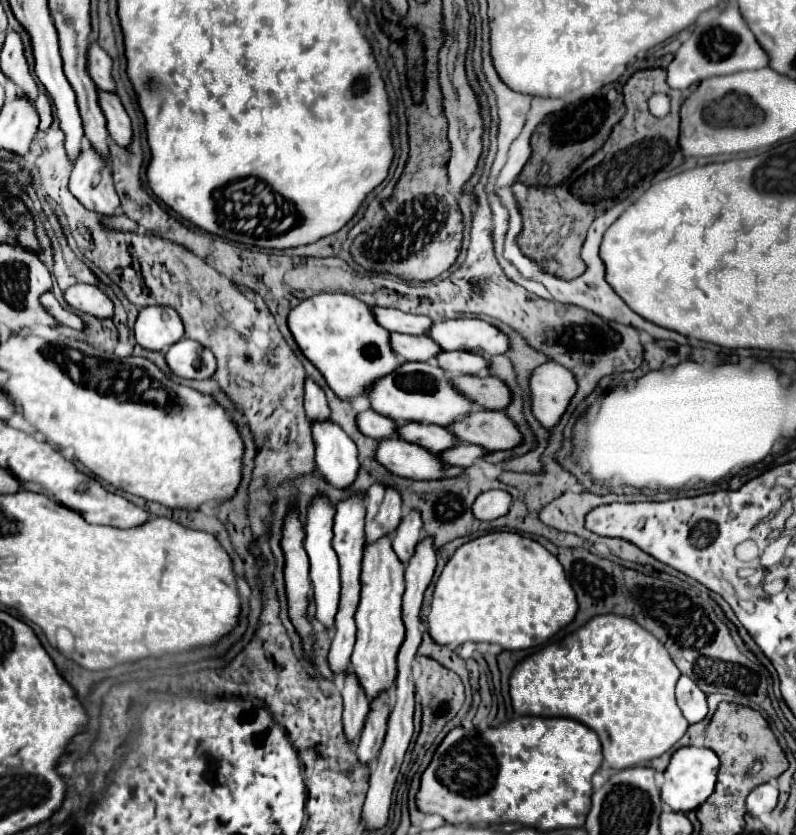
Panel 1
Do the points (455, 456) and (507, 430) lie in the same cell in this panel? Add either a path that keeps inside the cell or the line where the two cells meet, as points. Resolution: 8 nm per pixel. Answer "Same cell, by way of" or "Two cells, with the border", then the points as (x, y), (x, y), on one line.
Two cells, with the border (458, 442), (475, 444), (481, 446), (482, 448), (485, 448), (488, 451)

